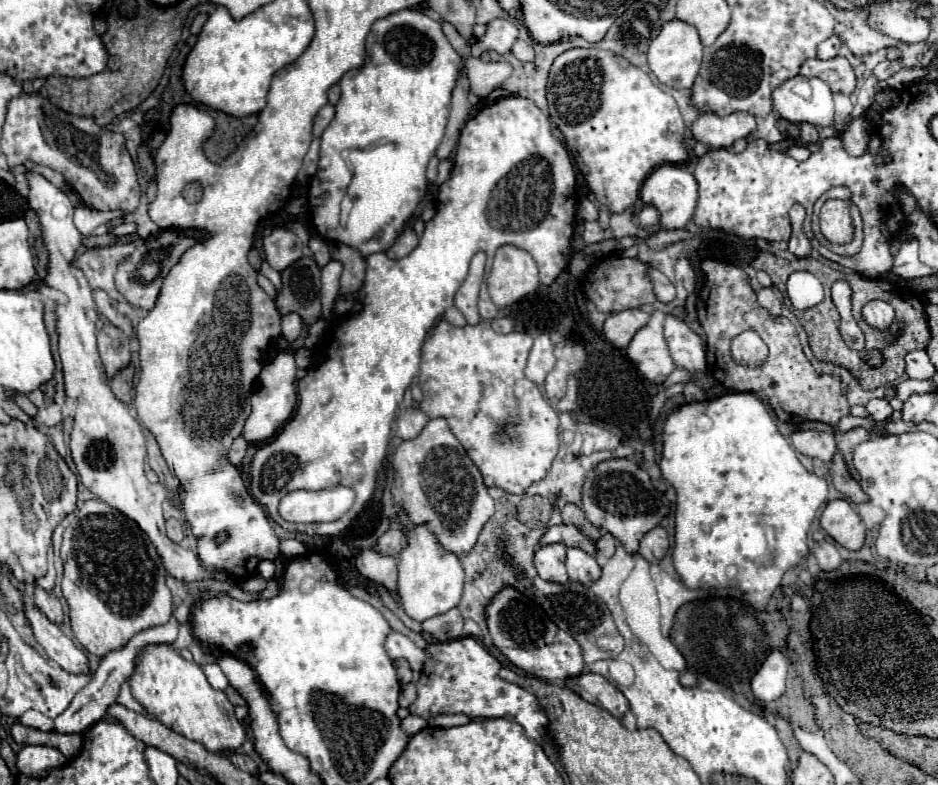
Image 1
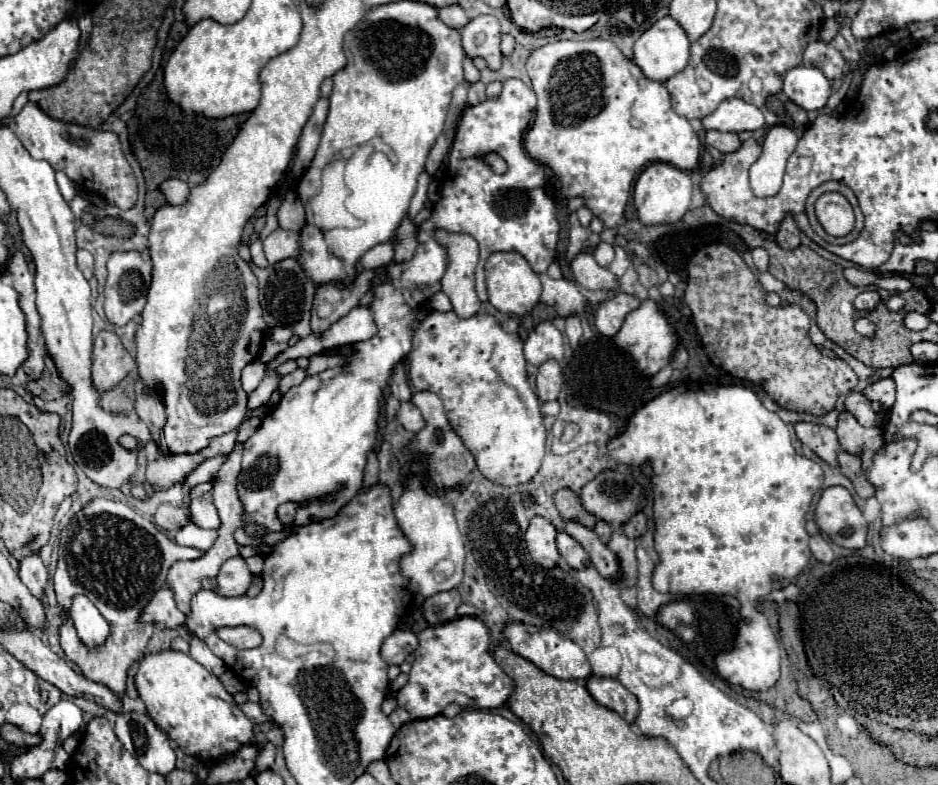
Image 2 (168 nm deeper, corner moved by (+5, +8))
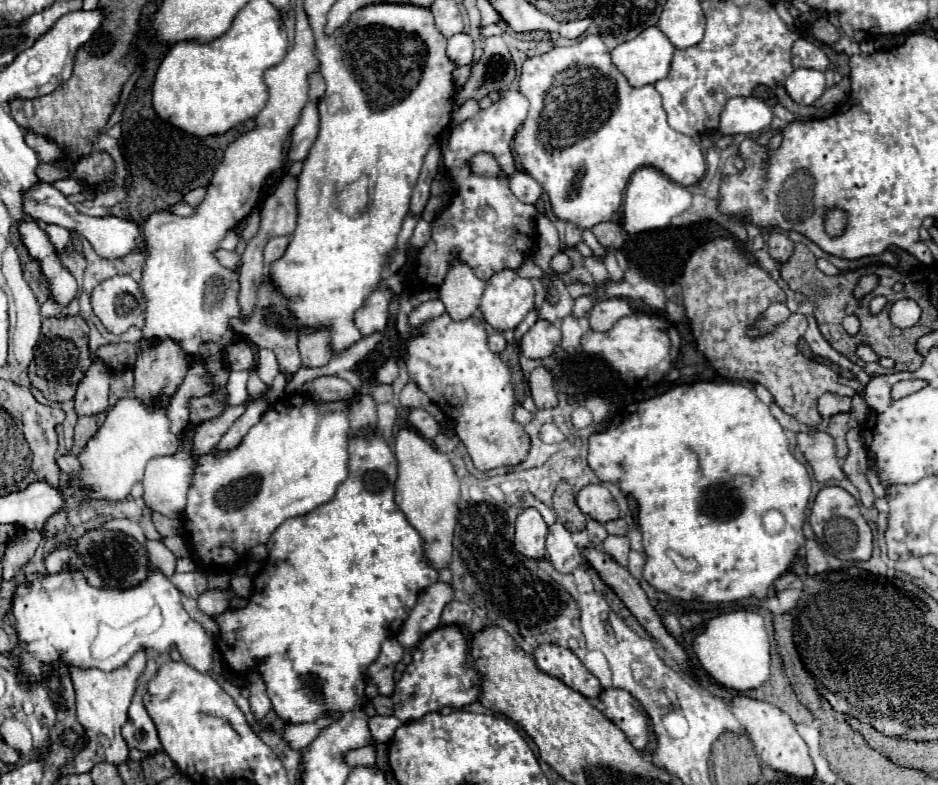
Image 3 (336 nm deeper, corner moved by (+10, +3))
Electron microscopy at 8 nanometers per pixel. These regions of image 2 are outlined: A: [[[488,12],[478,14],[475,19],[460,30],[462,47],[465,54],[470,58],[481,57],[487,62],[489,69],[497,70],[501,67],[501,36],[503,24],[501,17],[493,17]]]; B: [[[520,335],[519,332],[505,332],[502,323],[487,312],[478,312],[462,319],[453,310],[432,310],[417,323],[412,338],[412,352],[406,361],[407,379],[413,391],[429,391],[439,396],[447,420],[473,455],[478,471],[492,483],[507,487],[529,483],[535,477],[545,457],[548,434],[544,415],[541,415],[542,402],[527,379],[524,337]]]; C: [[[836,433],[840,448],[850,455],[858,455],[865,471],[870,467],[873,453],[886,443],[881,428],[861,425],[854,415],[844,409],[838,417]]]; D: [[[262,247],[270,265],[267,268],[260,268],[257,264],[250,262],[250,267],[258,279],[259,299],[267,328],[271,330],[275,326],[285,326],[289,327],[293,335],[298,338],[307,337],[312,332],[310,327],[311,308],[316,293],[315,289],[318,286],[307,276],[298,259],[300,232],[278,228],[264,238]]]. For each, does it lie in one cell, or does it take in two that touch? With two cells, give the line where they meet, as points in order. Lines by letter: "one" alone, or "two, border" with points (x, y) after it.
A: one
B: one
C: one
D: two, border (297, 258), (289, 256), (270, 264)

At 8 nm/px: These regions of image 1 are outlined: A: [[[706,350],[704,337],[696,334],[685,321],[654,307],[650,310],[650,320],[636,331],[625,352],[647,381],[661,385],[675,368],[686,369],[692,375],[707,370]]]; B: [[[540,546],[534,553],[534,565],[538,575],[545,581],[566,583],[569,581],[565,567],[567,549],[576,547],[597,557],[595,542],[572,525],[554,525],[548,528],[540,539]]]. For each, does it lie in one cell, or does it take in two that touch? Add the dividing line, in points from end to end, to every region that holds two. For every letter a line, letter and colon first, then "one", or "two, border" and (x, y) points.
A: two, border (667, 315), (663, 323), (663, 335), (675, 367)
B: two, border (540, 546), (552, 542), (561, 542), (568, 548)

